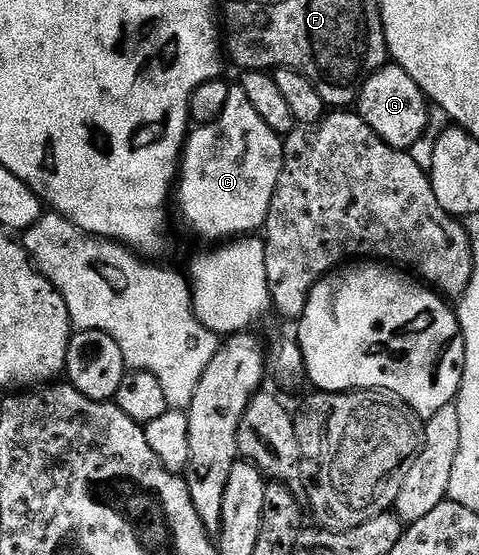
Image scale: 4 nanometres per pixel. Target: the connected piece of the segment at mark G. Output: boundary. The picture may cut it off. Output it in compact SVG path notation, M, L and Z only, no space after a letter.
M385 65L377 69L362 85L358 100L358 114L386 145L399 151L411 152L414 141L422 137L429 130L428 112L429 100L424 90L406 73L406 69L395 65Z

